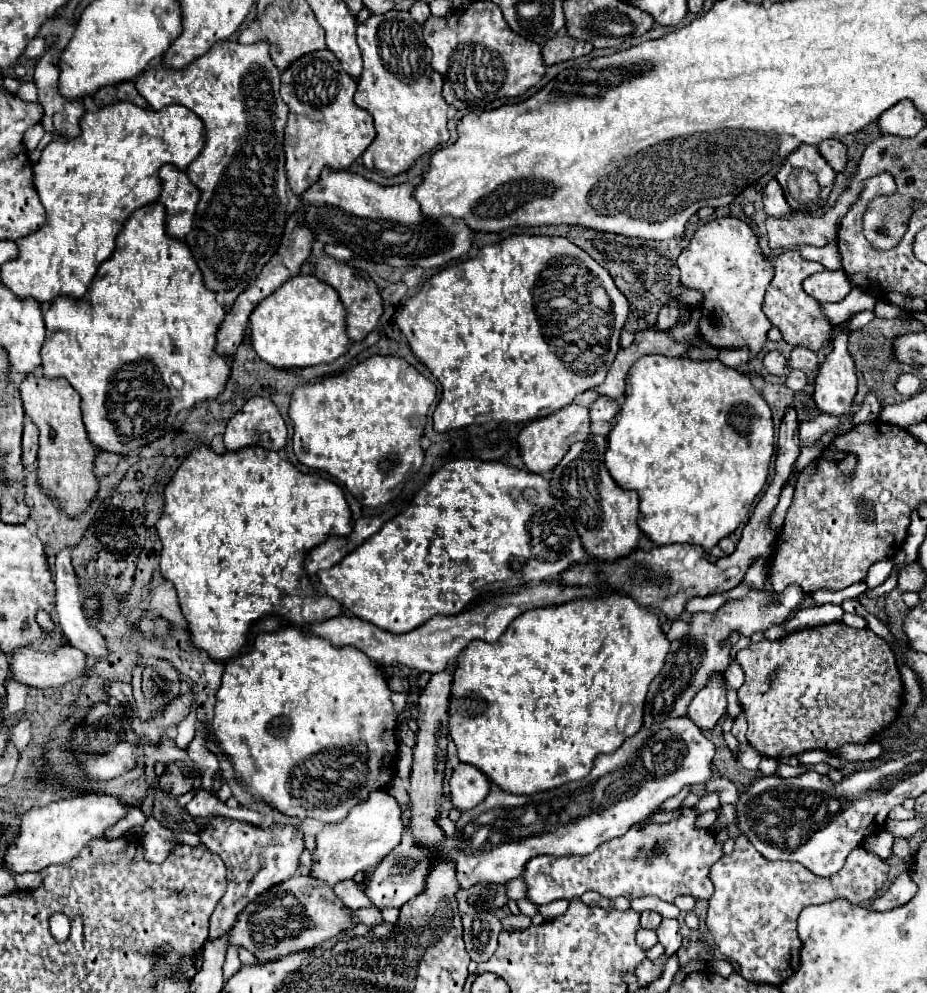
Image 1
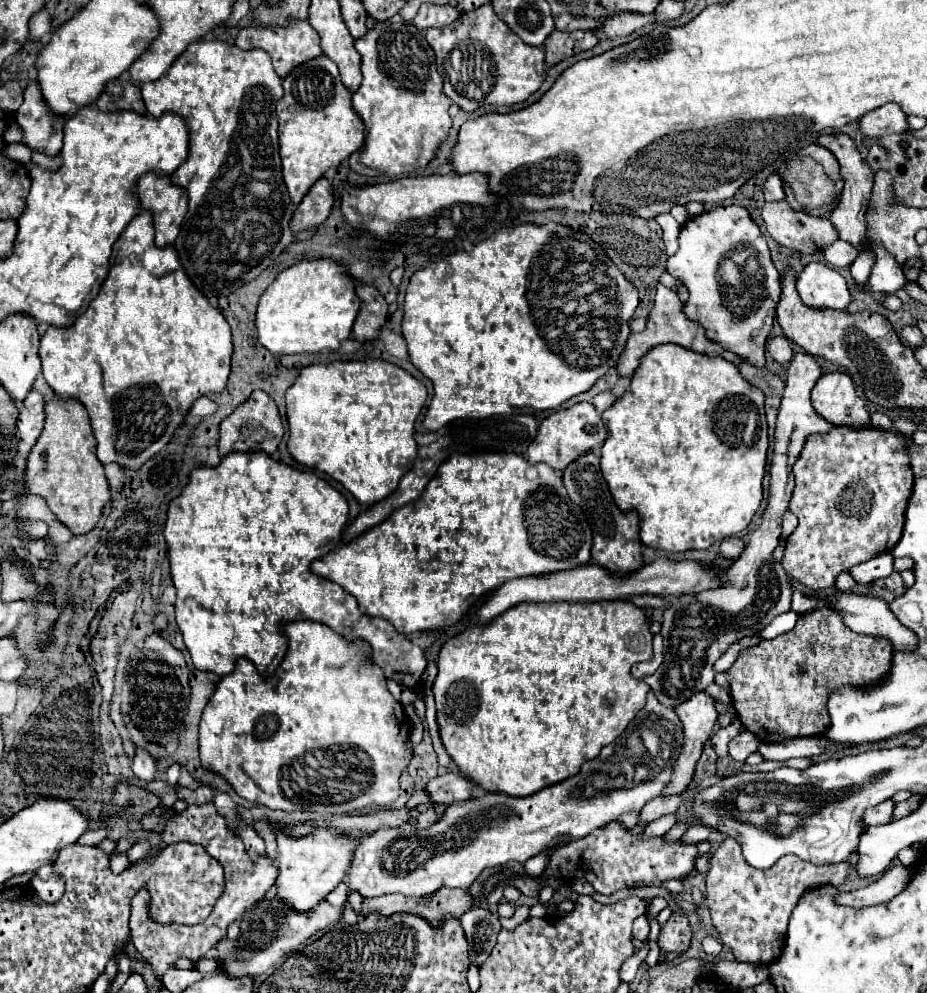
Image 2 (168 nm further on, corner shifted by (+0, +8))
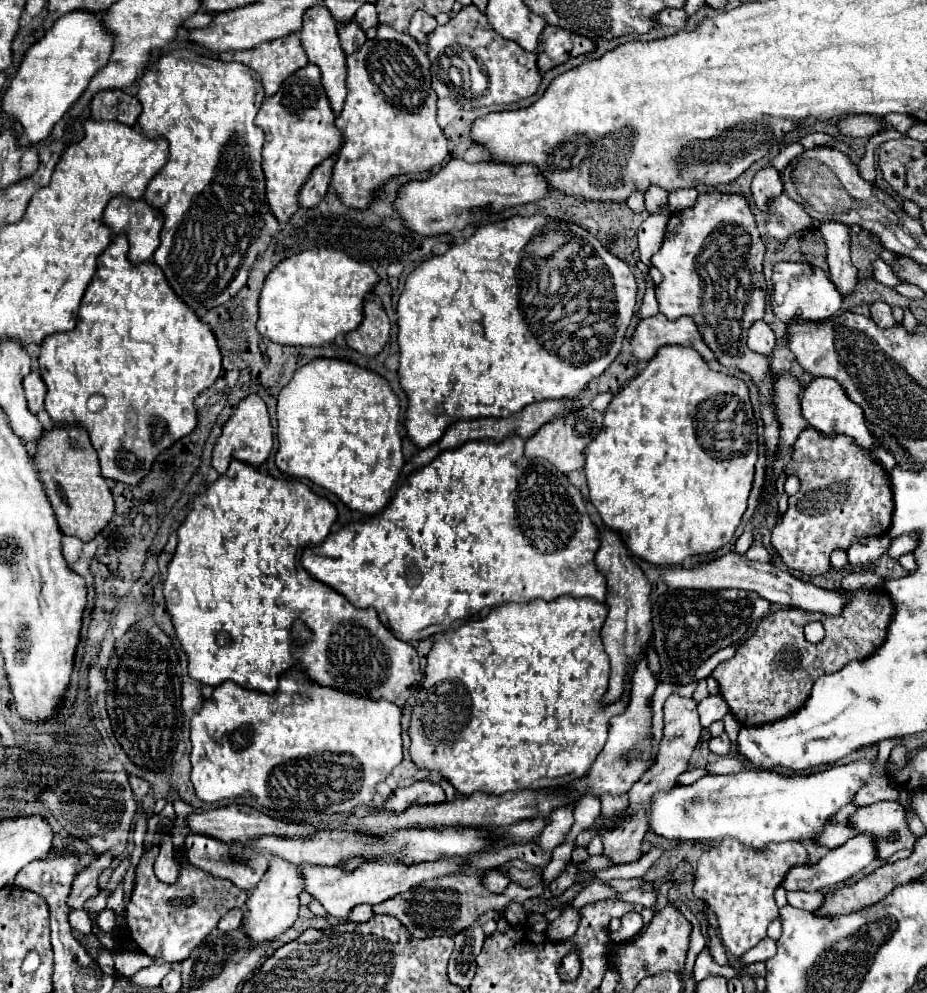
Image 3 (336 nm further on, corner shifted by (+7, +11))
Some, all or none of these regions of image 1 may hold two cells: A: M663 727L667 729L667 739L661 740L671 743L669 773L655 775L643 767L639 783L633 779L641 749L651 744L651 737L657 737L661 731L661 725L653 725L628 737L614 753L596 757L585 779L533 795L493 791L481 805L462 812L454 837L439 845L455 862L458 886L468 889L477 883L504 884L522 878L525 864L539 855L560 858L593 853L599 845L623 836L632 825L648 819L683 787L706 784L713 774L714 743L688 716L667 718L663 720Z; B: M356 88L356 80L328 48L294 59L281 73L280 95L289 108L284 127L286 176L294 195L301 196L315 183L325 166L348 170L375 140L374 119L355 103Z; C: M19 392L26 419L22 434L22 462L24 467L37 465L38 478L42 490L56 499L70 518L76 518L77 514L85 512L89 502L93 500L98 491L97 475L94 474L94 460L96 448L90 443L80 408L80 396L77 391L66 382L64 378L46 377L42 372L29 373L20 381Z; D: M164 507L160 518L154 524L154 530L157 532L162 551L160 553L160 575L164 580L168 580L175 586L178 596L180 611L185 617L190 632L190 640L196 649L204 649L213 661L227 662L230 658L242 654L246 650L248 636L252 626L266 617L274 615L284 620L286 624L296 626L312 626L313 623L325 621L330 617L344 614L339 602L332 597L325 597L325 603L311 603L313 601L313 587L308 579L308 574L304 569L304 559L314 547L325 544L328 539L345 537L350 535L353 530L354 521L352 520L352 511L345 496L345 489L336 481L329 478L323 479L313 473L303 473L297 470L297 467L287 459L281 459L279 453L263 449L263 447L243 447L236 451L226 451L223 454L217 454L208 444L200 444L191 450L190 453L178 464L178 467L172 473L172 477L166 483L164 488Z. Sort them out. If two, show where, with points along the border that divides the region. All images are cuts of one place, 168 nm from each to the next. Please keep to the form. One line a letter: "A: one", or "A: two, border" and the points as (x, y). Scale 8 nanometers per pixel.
A: one
B: one
C: two, border (26, 419), (37, 429), (37, 464)
D: one

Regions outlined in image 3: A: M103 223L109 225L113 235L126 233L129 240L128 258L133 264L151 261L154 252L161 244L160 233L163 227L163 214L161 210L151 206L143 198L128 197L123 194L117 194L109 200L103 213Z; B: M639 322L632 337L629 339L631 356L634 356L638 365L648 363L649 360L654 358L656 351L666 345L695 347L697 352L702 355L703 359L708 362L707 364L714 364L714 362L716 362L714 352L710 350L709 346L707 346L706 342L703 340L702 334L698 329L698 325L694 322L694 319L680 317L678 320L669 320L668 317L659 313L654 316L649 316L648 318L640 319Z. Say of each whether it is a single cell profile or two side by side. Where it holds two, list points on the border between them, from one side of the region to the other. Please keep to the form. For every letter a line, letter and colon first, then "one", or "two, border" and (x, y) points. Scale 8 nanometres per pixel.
A: one
B: one

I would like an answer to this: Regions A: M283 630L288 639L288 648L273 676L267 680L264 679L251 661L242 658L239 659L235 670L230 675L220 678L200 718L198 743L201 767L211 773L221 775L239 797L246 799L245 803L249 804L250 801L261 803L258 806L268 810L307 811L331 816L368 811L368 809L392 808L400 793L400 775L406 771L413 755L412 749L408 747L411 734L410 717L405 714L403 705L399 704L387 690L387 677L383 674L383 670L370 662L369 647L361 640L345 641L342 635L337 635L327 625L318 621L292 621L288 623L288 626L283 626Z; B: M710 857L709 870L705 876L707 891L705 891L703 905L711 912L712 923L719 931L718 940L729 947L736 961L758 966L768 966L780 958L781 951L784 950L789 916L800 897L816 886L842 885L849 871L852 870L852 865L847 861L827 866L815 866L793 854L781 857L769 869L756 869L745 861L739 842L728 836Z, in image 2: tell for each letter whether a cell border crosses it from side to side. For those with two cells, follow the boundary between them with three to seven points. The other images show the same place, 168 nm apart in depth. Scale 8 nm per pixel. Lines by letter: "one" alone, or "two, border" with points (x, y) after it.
A: one
B: one

